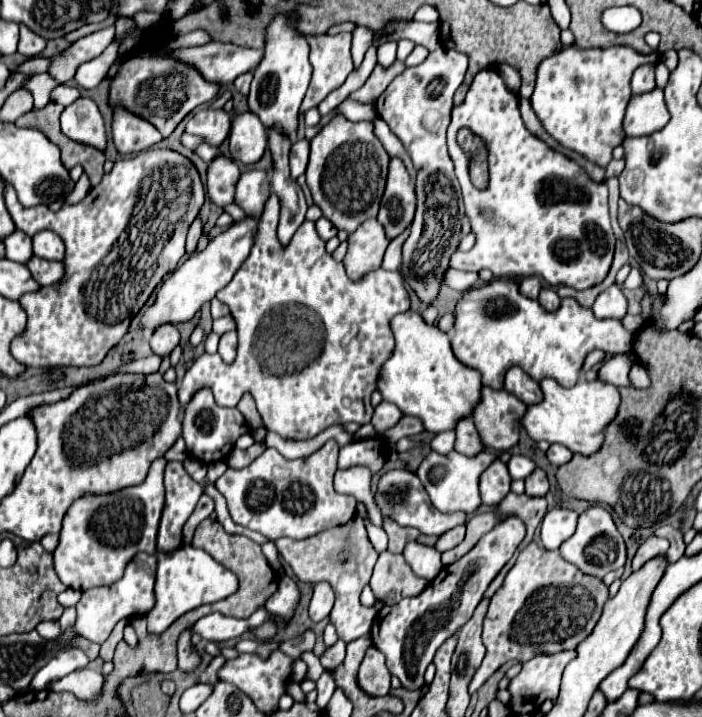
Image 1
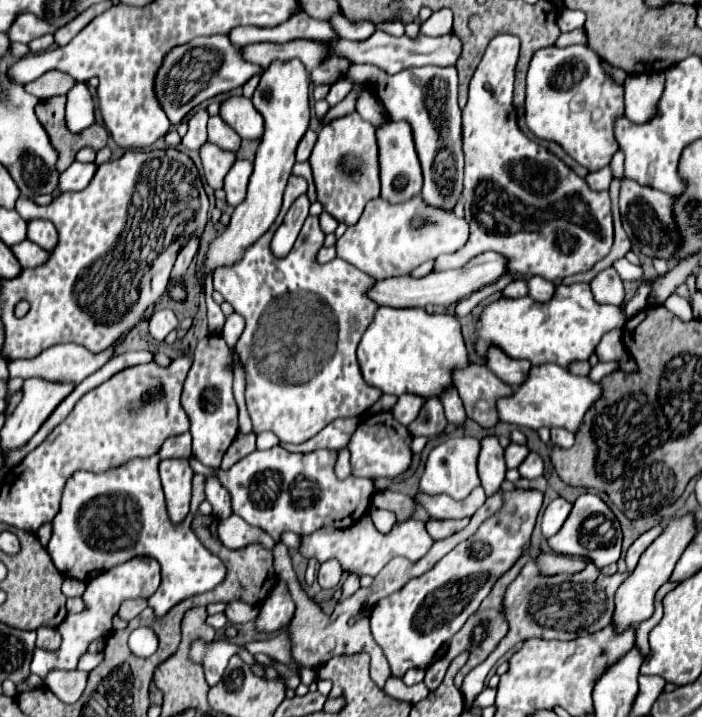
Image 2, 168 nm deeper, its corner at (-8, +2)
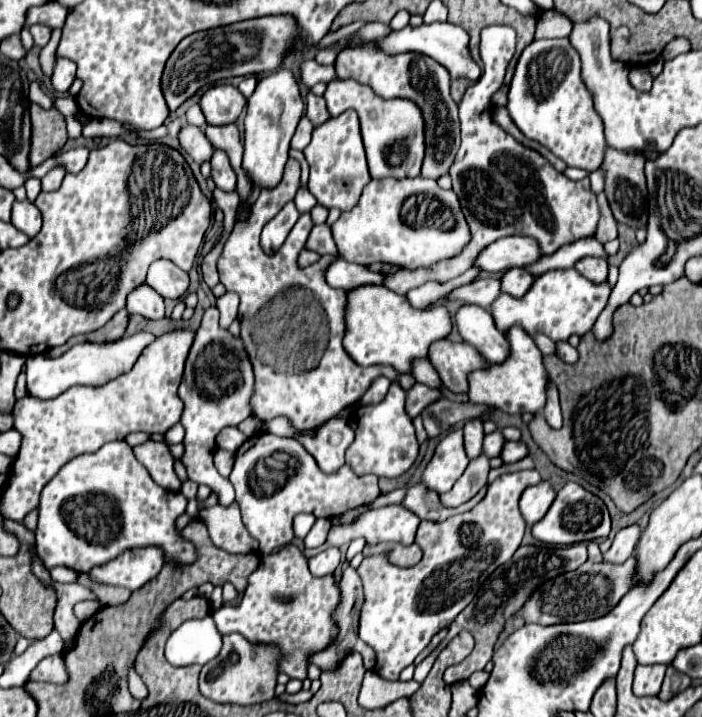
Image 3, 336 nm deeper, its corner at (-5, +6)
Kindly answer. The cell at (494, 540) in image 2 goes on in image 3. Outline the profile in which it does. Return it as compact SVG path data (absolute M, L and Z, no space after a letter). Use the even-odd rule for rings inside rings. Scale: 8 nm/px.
M536 469L504 473L492 481L486 497L474 509L462 515L448 517L446 521L420 521L420 527L416 531L416 545L420 545L424 555L420 563L410 569L390 565L386 555L368 555L362 559L360 567L356 569L362 579L366 595L360 615L360 639L374 649L376 653L374 671L380 677L388 681L398 679L400 671L418 657L418 653L430 643L430 639L440 629L448 627L456 619L456 615L472 601L472 597L480 589L480 575L486 575L488 571L492 573L494 569L510 561L510 557L522 543L526 531L526 523L518 513L518 497L522 495L522 489L526 489L526 485L534 485L538 481L540 475Z

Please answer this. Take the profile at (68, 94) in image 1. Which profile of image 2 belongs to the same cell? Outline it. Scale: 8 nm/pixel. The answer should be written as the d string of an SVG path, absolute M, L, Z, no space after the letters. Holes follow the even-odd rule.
M49 71L41 75L37 81L31 81L25 85L25 91L39 97L41 101L53 97L53 95L67 95L73 89L75 81L73 77L61 73L61 71Z

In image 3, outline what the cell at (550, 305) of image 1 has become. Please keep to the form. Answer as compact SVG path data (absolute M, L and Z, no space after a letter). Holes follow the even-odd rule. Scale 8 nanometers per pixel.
M512 267L500 277L500 291L510 293L514 297L522 297L526 293L526 289L530 289L532 281L534 281L534 277L526 269Z

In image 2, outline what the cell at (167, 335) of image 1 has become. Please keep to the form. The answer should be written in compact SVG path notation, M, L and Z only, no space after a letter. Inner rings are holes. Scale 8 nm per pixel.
M171 309L155 311L149 321L149 331L151 331L153 339L157 339L157 341L163 341L177 327L179 327L179 321Z

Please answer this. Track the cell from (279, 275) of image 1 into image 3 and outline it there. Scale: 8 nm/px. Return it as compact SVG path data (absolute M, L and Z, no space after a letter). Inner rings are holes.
M288 159L282 181L272 189L260 191L260 197L256 199L252 207L250 221L246 221L246 225L234 225L224 245L224 251L218 259L218 273L220 273L220 283L228 291L238 293L240 297L240 313L238 313L242 321L240 335L250 353L250 361L254 365L254 375L256 375L256 391L252 397L254 415L262 421L266 421L266 417L286 415L286 417L292 417L290 421L294 421L298 429L314 429L316 425L328 421L330 417L336 417L348 405L354 405L362 397L362 393L368 389L370 381L374 381L374 377L384 375L393 381L396 379L396 373L393 367L387 365L362 367L346 353L346 349L342 349L342 333L346 327L346 323L342 321L342 313L344 313L342 301L346 301L346 297L342 297L340 289L332 289L330 285L326 285L326 279L322 277L322 265L330 261L330 257L324 255L318 263L310 265L308 269L298 269L298 263L296 263L298 253L304 249L310 229L314 227L308 215L302 215L298 219L298 225L294 225L288 239L278 251L274 251L272 255L266 255L262 251L260 247L262 227L288 201L294 199L298 189L300 189L300 163L296 159Z

